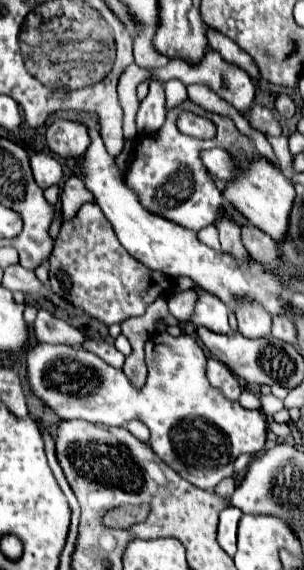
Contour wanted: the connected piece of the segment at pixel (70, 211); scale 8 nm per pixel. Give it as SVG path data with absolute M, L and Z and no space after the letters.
M71 176L61 192L61 208L63 208L63 218L69 220L77 214L79 206L85 202L95 202L93 194L85 188L85 182L81 176Z

